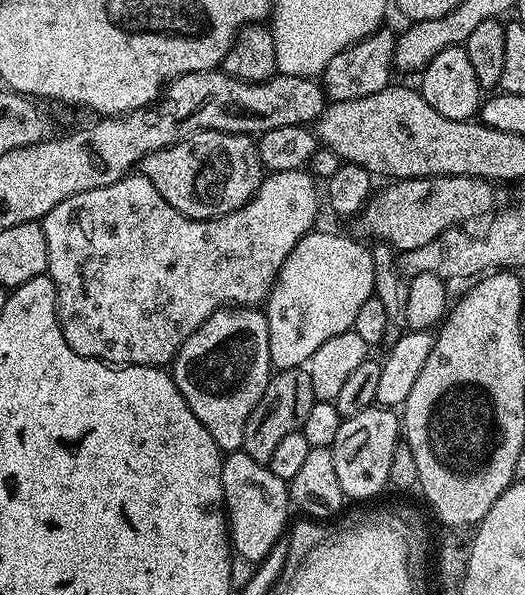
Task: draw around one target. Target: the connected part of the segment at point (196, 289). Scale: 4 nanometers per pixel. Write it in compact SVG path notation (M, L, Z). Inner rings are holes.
M308 168L295 171L279 171L262 176L261 186L253 192L253 198L243 207L231 211L222 217L212 217L209 221L196 221L190 217L184 217L159 191L155 191L155 183L151 183L146 177L140 175L126 175L120 177L115 183L111 183L102 189L95 191L83 191L79 195L71 195L71 199L63 199L59 207L55 207L41 221L43 235L47 235L47 259L49 260L48 277L55 283L57 292L57 320L63 331L63 339L67 339L67 347L84 357L90 357L96 361L104 361L112 367L124 367L126 365L152 365L165 367L172 362L173 357L179 351L179 347L190 335L208 319L216 309L226 307L257 307L268 298L273 289L273 283L287 255L299 243L304 233L314 228L313 220L317 217L317 197L319 201L319 185Z

